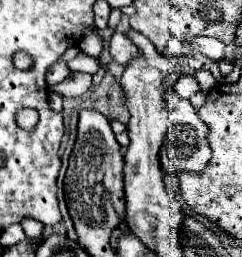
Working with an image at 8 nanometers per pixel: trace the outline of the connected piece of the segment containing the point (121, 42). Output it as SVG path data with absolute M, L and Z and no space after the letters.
M117 31L117 35L113 37L113 61L119 65L125 65L135 55L137 55L135 45L123 33Z

